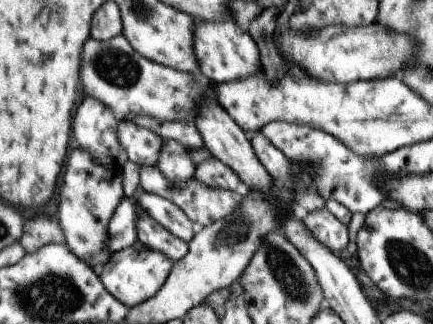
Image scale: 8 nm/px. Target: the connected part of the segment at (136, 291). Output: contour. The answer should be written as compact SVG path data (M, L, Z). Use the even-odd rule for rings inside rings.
M138 239L124 249L111 253L110 259L96 273L104 289L127 308L150 299L166 281L172 261L162 252L152 250Z

